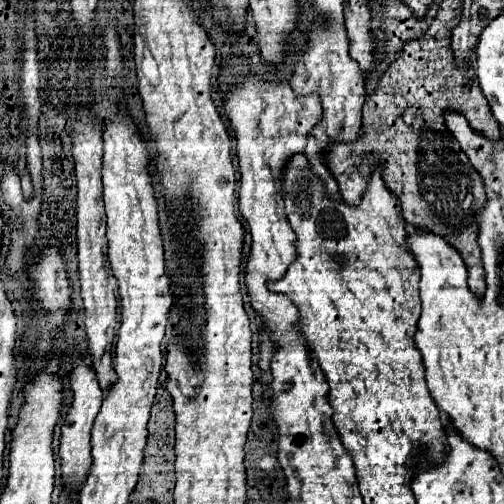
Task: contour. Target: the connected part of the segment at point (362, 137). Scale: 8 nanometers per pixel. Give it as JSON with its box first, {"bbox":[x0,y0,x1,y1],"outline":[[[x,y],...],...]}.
{"bbox":[324,33,500,295],"outline":[[[430,33],[420,35],[418,39],[406,41],[402,49],[396,53],[398,57],[390,63],[390,67],[380,77],[376,91],[366,97],[364,109],[362,109],[362,133],[352,143],[332,143],[324,151],[324,163],[332,171],[342,199],[348,205],[358,205],[360,197],[364,193],[366,181],[374,167],[380,167],[384,173],[384,181],[388,183],[388,189],[398,195],[400,207],[408,207],[402,211],[402,215],[408,215],[408,223],[414,227],[424,227],[430,231],[436,231],[444,235],[448,243],[452,243],[468,269],[468,285],[476,295],[484,295],[486,283],[484,283],[484,269],[480,263],[480,247],[476,243],[478,227],[476,227],[476,211],[484,205],[486,193],[482,179],[478,171],[470,165],[468,157],[462,153],[460,145],[456,143],[454,135],[448,131],[444,123],[444,111],[446,109],[458,109],[464,111],[470,125],[478,131],[482,131],[486,137],[496,139],[500,135],[500,125],[496,123],[478,83],[476,83],[476,71],[474,67],[466,67],[460,71],[456,67],[456,59],[452,55],[450,39],[436,39]]]}

